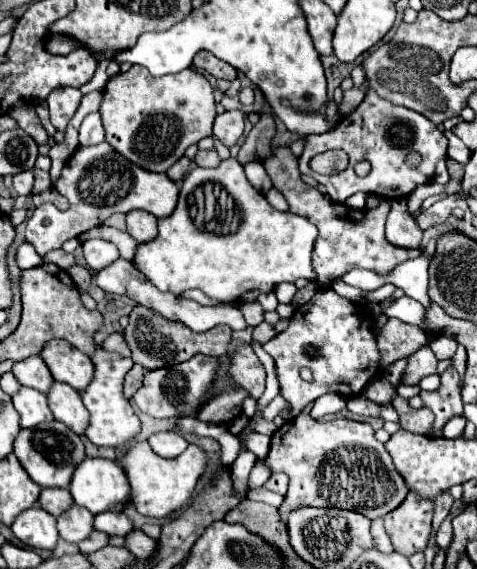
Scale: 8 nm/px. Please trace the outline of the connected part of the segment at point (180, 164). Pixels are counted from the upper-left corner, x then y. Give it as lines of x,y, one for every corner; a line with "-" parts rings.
183,156
181,160
177,160
169,170
167,170
167,176
173,180
173,182
181,182
183,176
189,172
189,166
191,166
191,160
187,156

